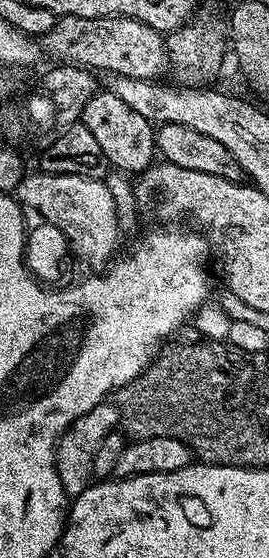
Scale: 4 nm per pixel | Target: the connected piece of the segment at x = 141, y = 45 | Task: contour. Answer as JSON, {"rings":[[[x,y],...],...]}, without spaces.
{"rings":[[[63,16],[55,23],[49,33],[42,35],[41,45],[44,55],[51,54],[63,64],[74,64],[82,68],[92,68],[94,71],[108,70],[108,75],[124,74],[130,78],[158,79],[158,74],[168,73],[169,59],[167,57],[167,43],[160,31],[149,24],[138,22],[136,18],[78,18],[77,16]]]}

